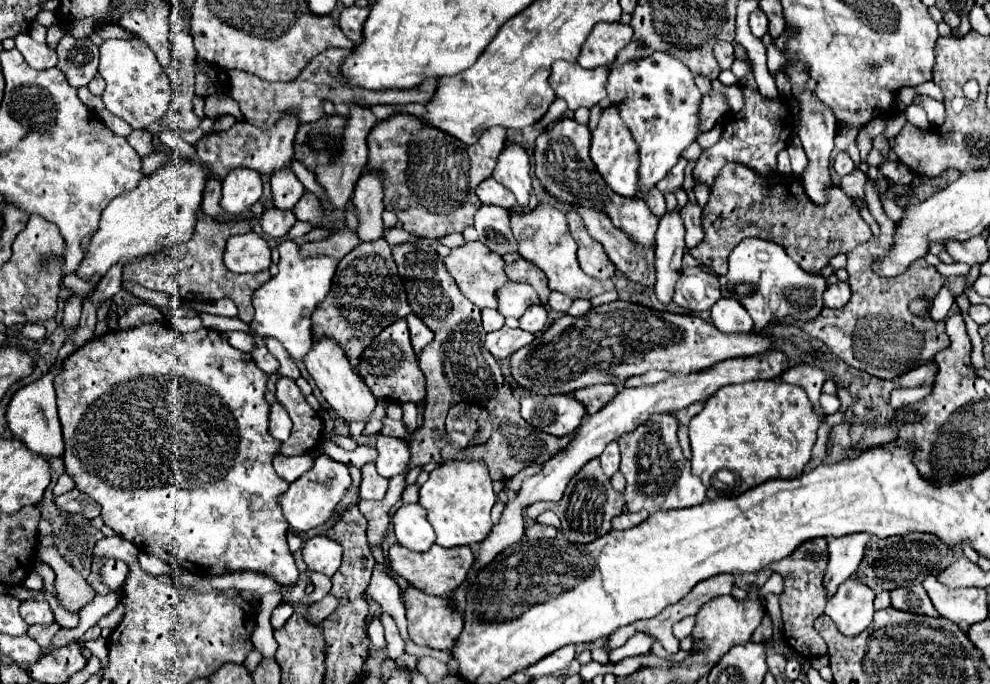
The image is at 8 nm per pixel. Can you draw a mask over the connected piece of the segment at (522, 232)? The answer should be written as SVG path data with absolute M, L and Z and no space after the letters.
M538 203L538 207L528 213L510 213L510 221L512 221L512 233L520 243L518 247L520 257L524 257L526 261L534 263L538 269L544 271L550 289L560 291L572 299L592 299L600 293L614 289L612 279L596 281L580 269L576 259L576 243L570 237L564 211L554 209L548 203Z

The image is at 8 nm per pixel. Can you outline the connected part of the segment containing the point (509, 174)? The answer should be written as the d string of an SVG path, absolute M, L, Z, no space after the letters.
M510 143L500 153L496 169L492 173L492 177L498 183L502 183L506 189L510 189L516 195L520 207L528 205L528 193L532 189L530 169L532 165L530 165L528 151L518 143Z

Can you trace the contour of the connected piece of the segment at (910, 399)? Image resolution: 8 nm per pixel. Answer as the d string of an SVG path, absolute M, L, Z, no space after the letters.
M896 387L896 389L890 393L890 403L888 403L888 407L894 411L894 409L898 409L898 407L902 407L902 405L916 403L916 401L924 399L930 391L932 391L932 387L914 387L914 389L898 389L898 387Z

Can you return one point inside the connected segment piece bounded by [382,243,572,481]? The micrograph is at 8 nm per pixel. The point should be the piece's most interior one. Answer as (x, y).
(455, 363)

